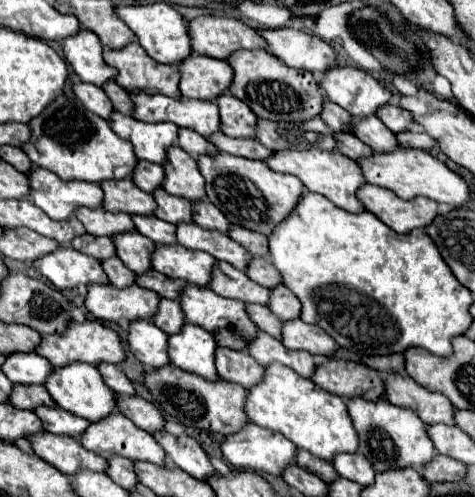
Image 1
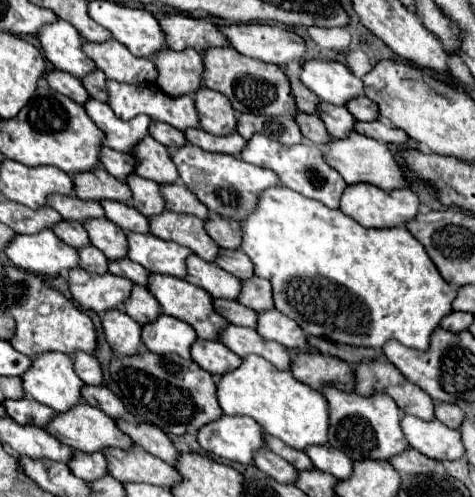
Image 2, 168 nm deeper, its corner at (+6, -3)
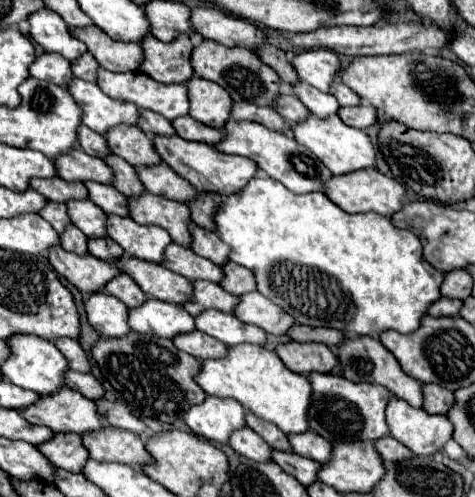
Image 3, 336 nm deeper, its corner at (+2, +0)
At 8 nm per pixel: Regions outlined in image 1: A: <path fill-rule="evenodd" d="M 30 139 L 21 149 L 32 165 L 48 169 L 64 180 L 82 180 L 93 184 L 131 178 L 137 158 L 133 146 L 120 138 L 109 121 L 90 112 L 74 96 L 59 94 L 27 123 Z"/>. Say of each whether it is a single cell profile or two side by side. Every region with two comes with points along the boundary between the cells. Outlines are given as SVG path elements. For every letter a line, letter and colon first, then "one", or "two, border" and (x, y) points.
A: one

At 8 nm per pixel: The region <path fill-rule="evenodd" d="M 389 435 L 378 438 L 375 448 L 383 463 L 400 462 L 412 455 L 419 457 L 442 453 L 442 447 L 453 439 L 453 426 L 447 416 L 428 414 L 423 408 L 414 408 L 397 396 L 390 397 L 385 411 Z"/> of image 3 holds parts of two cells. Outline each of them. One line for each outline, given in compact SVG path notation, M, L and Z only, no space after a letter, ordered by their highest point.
M397 396L390 397L385 411L386 424L389 435L405 446L405 449L419 457L428 454L442 453L442 447L453 439L453 426L447 416L442 414L428 414L423 408L414 408Z
M390 435L376 439L375 448L383 463L400 462L413 455L412 452L405 449L404 445L401 445L398 440Z

